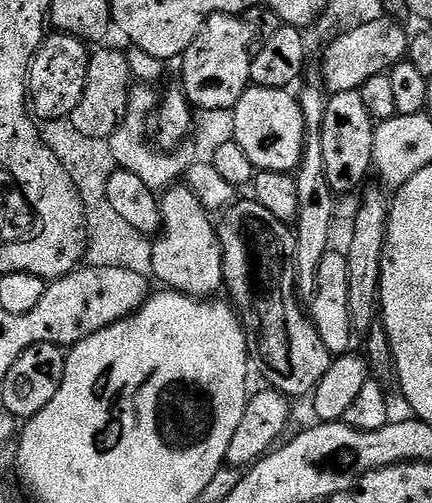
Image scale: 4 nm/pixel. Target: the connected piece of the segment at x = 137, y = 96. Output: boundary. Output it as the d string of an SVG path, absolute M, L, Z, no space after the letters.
M139 85L131 89L128 110L124 122L109 138L114 163L119 169L124 169L135 174L152 191L160 192L174 183L177 183L187 169L196 161L196 150L192 144L185 144L173 152L161 152L149 141L149 117L153 115L158 105L158 94L153 87Z

